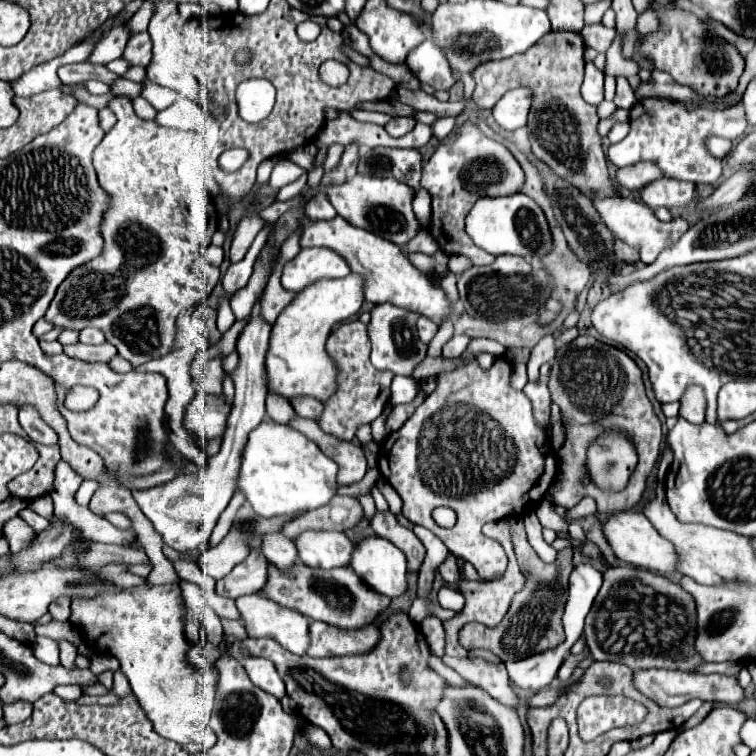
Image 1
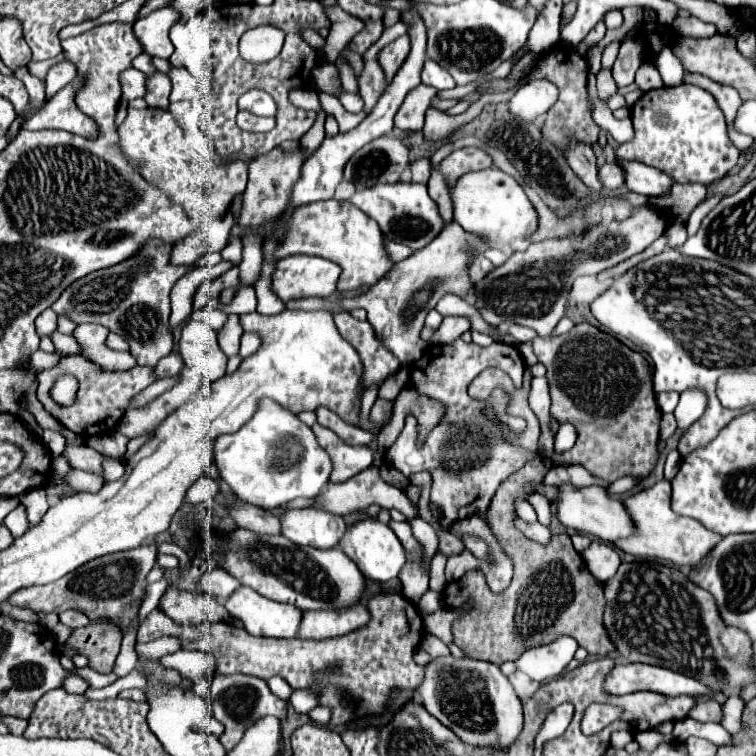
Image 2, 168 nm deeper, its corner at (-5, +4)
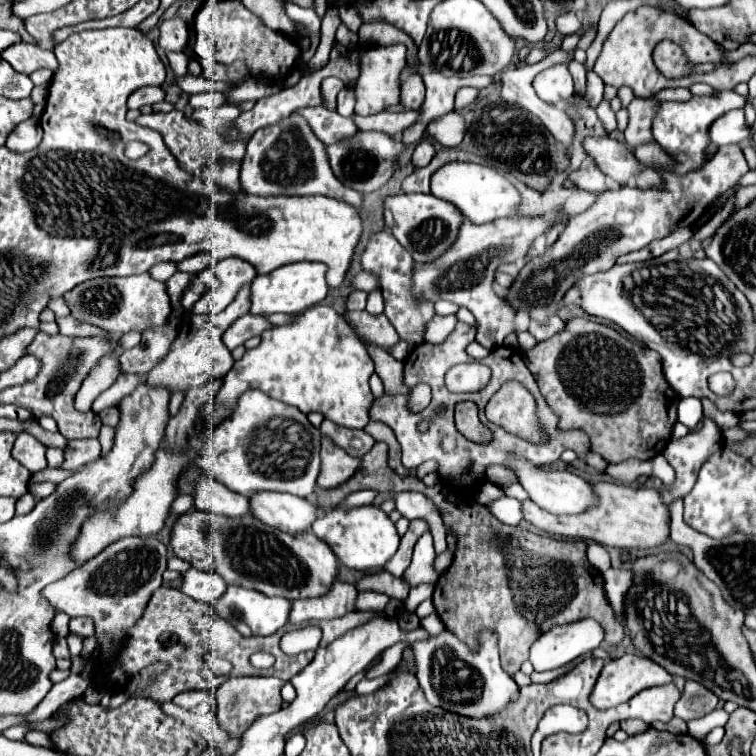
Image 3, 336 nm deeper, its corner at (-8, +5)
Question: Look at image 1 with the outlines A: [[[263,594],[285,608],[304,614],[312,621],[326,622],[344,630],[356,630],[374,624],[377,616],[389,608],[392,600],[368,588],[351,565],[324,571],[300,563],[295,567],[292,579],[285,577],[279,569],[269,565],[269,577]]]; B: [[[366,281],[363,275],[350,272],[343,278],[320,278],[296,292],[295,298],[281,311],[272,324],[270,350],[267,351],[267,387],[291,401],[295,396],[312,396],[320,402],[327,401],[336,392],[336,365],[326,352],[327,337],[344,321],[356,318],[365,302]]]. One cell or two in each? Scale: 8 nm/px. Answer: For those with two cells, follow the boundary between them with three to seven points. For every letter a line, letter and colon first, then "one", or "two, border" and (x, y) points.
A: one
B: one

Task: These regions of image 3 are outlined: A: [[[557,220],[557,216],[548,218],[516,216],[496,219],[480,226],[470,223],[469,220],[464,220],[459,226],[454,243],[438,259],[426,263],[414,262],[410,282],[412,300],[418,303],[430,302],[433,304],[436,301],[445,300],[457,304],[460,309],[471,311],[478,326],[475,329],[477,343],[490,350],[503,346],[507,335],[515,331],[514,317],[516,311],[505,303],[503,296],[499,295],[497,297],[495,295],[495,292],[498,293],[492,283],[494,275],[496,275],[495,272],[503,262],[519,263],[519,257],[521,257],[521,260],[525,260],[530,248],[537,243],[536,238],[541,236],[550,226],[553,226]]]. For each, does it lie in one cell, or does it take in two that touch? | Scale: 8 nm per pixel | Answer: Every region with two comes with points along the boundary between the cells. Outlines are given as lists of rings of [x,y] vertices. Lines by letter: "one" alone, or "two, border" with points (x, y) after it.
A: one

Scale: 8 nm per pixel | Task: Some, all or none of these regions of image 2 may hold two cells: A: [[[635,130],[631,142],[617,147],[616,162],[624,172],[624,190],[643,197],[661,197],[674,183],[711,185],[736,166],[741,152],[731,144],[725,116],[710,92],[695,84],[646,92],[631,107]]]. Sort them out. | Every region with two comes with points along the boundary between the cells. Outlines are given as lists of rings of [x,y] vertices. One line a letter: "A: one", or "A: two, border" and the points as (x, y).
A: two, border (616, 155), (652, 165), (660, 169), (675, 182)

